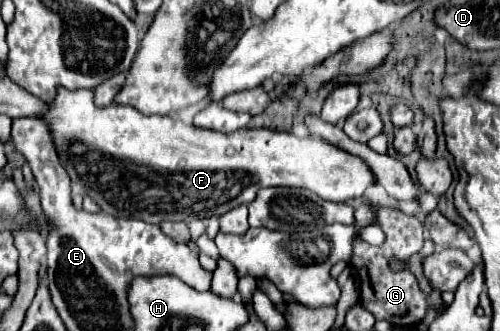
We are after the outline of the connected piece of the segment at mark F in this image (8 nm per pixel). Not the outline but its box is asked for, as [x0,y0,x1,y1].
[41,89,373,225]

